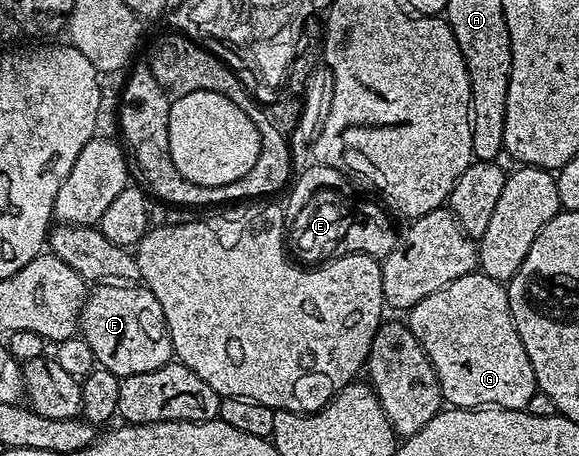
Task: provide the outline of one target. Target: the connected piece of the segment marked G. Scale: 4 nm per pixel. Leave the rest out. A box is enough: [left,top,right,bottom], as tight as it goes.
[406,273,537,411]

